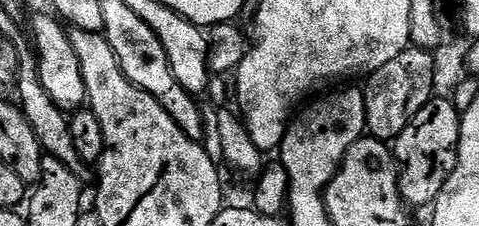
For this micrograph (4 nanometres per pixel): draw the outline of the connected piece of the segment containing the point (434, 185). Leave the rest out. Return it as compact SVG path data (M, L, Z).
M435 97L393 140L394 162L398 164L398 188L402 200L411 208L429 208L444 189L448 177L458 164L458 142L462 132L462 115L449 98Z

